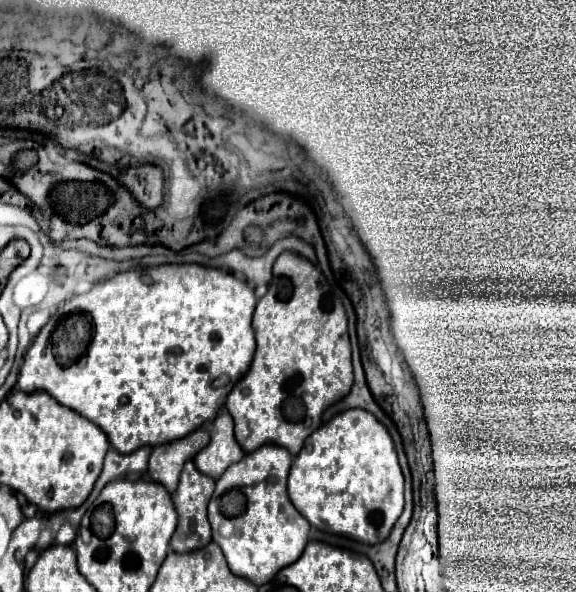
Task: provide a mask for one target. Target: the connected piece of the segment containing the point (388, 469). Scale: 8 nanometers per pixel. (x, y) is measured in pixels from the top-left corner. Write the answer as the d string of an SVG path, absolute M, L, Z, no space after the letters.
M360 408L338 414L308 436L304 448L294 458L288 478L288 496L294 508L322 532L348 536L370 546L384 542L404 510L404 476L388 430L370 412Z

